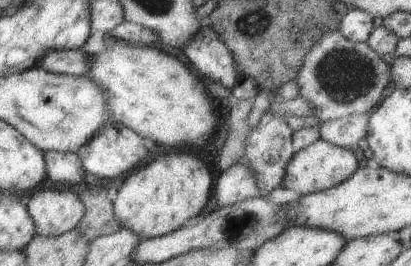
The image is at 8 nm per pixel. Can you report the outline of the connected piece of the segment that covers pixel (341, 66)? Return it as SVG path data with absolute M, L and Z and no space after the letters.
M329 30L303 58L296 80L299 97L311 104L313 115L322 122L348 115L361 115L376 107L391 82L390 65L366 42L352 42L338 30Z

